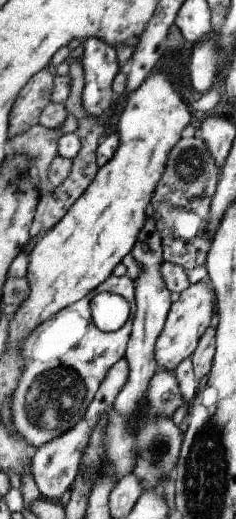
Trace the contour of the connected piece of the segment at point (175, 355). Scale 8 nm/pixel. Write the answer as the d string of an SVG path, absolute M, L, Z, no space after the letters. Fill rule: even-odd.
M205 282L190 284L183 293L176 295L169 310L163 331L155 344L155 361L159 370L175 370L183 360L190 358L197 349L199 338L209 328L216 314L213 288Z

